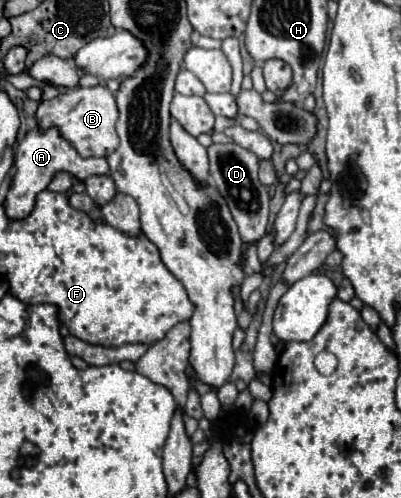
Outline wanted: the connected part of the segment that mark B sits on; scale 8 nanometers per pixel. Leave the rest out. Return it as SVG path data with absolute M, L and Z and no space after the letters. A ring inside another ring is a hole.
M98 84L92 88L74 88L64 94L58 94L52 100L44 100L38 106L36 118L42 128L56 126L62 138L72 142L82 158L108 156L118 148L118 134L114 130L114 124L118 120L118 108L114 94L106 86Z

